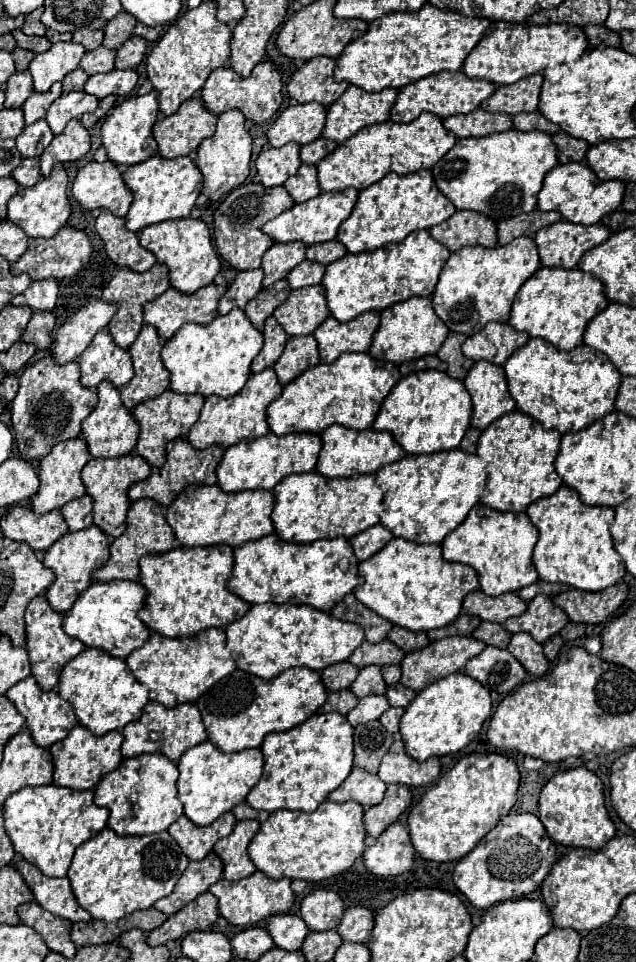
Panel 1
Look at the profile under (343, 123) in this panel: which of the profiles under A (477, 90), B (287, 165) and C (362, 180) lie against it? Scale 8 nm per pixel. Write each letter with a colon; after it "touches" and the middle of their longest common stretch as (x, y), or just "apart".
A: touches (392, 104)
B: apart
C: touches (361, 129)

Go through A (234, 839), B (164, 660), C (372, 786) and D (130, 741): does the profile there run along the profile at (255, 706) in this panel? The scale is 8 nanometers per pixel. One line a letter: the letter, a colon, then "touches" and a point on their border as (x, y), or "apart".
A: apart
B: touches (214, 684)
C: apart
D: touches (202, 720)

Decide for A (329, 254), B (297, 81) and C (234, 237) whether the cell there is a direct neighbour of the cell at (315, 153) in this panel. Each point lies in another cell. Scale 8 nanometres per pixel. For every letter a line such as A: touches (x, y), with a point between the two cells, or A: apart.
A: apart
B: apart
C: apart

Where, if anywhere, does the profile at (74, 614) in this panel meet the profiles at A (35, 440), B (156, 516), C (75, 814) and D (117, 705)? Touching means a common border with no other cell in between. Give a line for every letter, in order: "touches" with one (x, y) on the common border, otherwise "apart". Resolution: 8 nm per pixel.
A: apart
B: touches (115, 579)
C: apart
D: touches (106, 652)

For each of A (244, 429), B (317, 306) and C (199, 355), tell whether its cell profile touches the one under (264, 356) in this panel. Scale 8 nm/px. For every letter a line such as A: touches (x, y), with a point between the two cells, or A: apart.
A: touches (262, 370)
B: touches (280, 325)
C: touches (258, 352)

